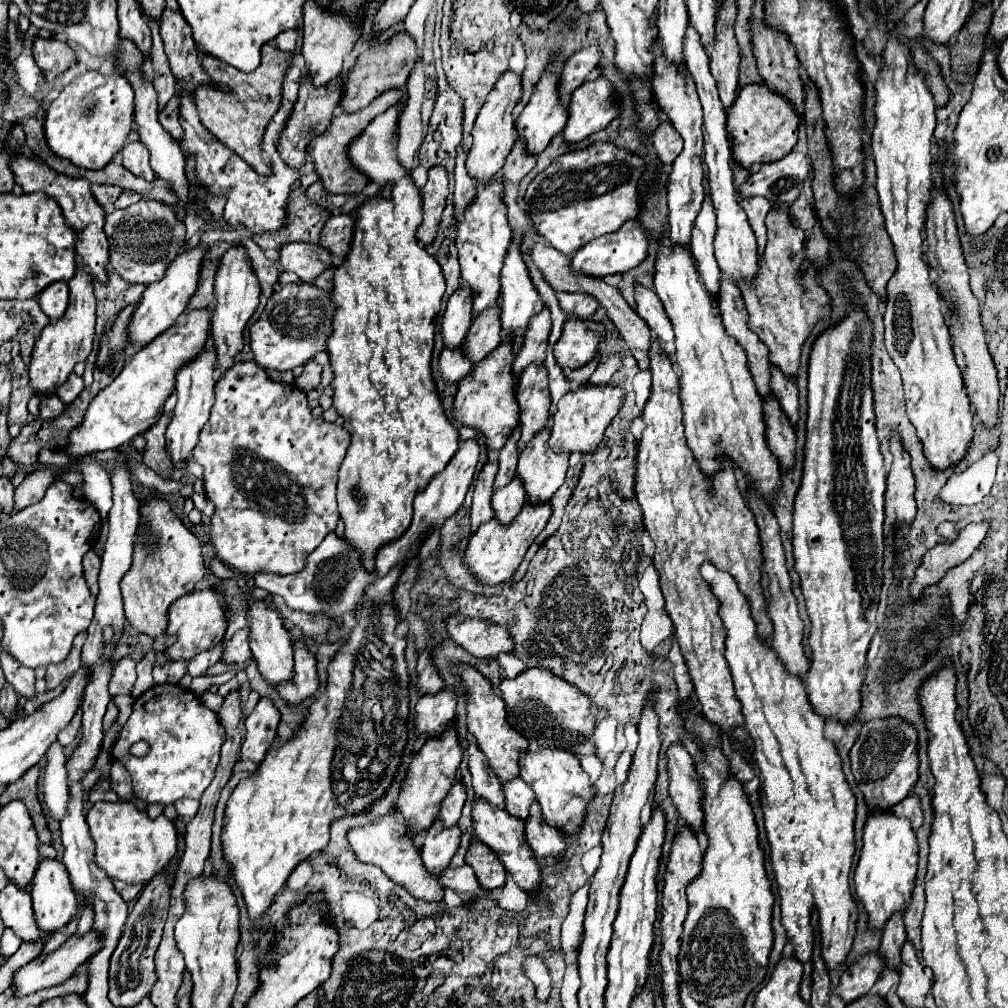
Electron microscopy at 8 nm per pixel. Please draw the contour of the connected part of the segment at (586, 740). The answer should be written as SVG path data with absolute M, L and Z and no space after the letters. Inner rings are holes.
M529 668L517 678L503 678L499 684L509 724L529 740L529 750L559 748L575 756L595 754L591 702L577 688L565 684L551 670ZM551 696L551 698L549 698Z

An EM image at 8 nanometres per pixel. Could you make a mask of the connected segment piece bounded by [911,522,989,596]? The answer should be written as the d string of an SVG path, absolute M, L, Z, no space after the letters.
M969 524L959 532L959 538L955 542L943 542L935 548L931 548L925 556L921 566L917 568L915 580L911 584L911 596L919 596L921 590L929 584L939 582L949 568L955 568L963 564L981 544L981 540L987 534L989 524Z

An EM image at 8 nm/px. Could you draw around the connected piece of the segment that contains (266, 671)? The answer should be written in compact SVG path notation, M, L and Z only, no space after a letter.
M257 600L251 604L249 610L249 622L251 622L251 636L249 636L249 644L251 644L251 652L253 658L257 662L257 668L261 672L261 676L271 684L271 686L279 686L281 682L289 682L295 676L293 670L293 644L289 638L289 632L285 630L281 616L267 608L267 604L263 600Z

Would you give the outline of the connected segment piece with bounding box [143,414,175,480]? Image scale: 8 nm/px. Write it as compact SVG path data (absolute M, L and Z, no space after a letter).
M161 414L161 418L143 434L147 440L143 462L165 480L169 480L175 470L171 454L167 452L167 446L165 446L165 430L169 420L171 420L171 414Z

